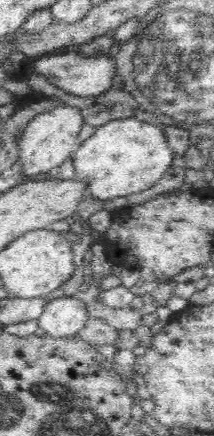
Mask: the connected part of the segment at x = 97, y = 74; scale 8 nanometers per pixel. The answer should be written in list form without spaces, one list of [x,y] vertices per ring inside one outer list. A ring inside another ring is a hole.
[[[71,52],[62,55],[43,55],[34,59],[34,70],[43,74],[49,82],[60,90],[81,97],[97,97],[107,90],[111,90],[113,79],[117,73],[117,58],[108,53],[85,56],[81,53]]]

